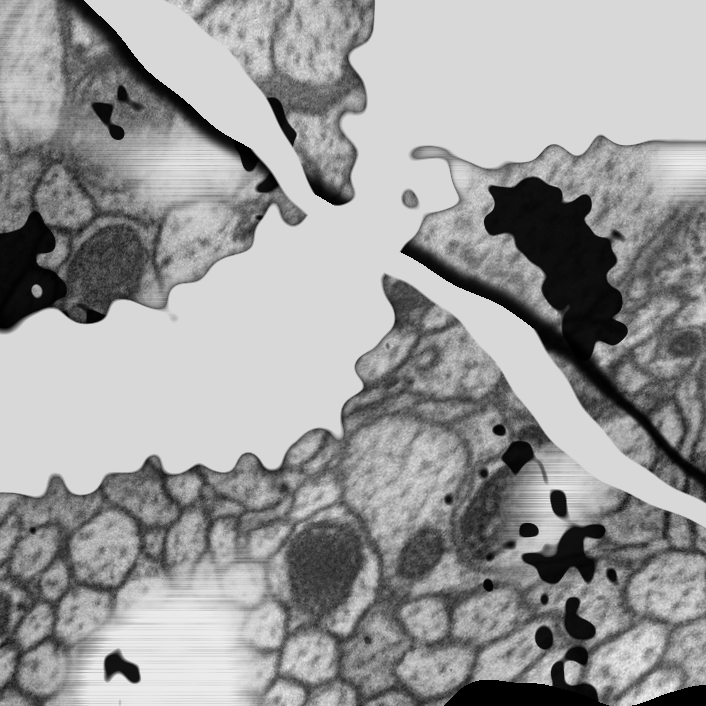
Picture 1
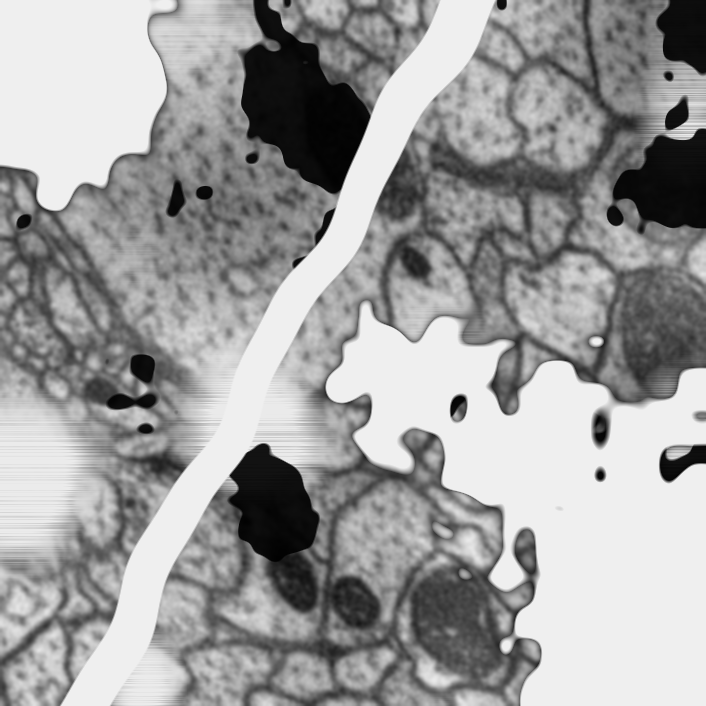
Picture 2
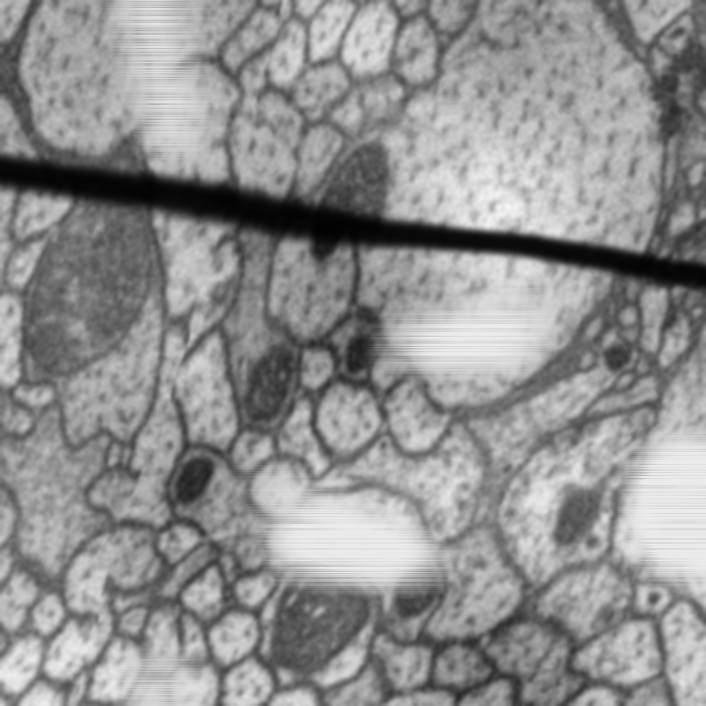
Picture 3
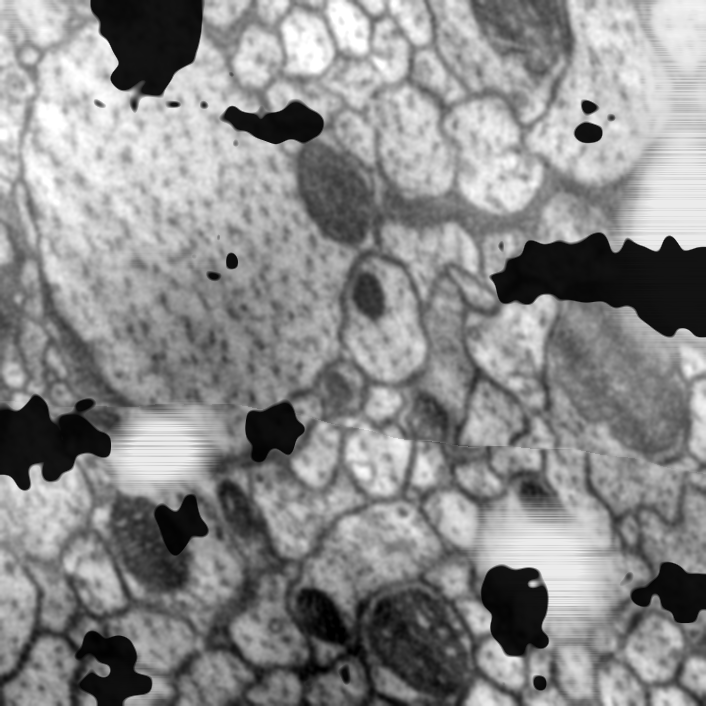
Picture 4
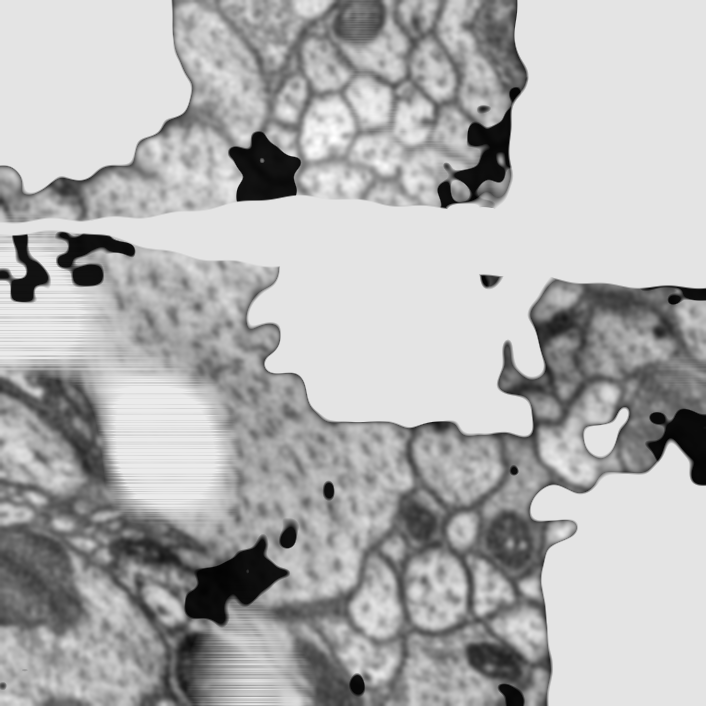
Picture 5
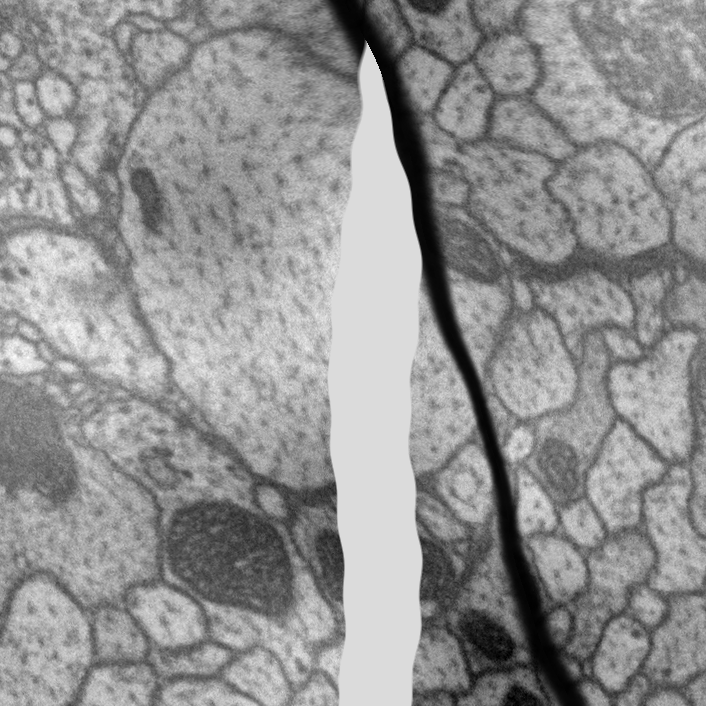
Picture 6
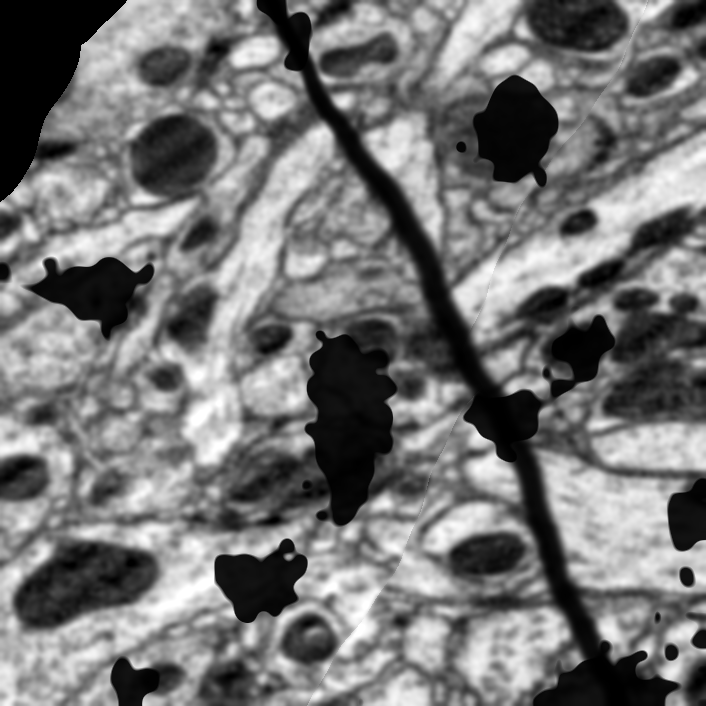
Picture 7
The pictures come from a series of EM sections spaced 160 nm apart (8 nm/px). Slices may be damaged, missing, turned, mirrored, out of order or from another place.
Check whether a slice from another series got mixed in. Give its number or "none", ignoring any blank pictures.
7

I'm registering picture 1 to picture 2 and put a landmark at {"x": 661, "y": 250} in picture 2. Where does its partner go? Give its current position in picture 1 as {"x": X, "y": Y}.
{"x": 115, "y": 205}

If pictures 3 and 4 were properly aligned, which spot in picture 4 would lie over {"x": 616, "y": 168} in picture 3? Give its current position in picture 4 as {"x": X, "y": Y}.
{"x": 63, "y": 150}

